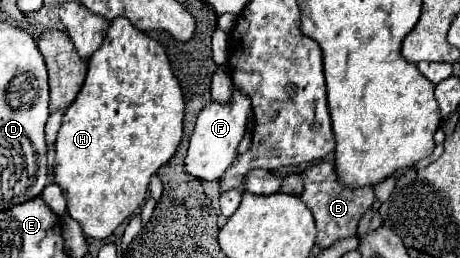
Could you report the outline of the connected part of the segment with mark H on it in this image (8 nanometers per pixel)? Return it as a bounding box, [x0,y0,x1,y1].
[56,18,184,240]

